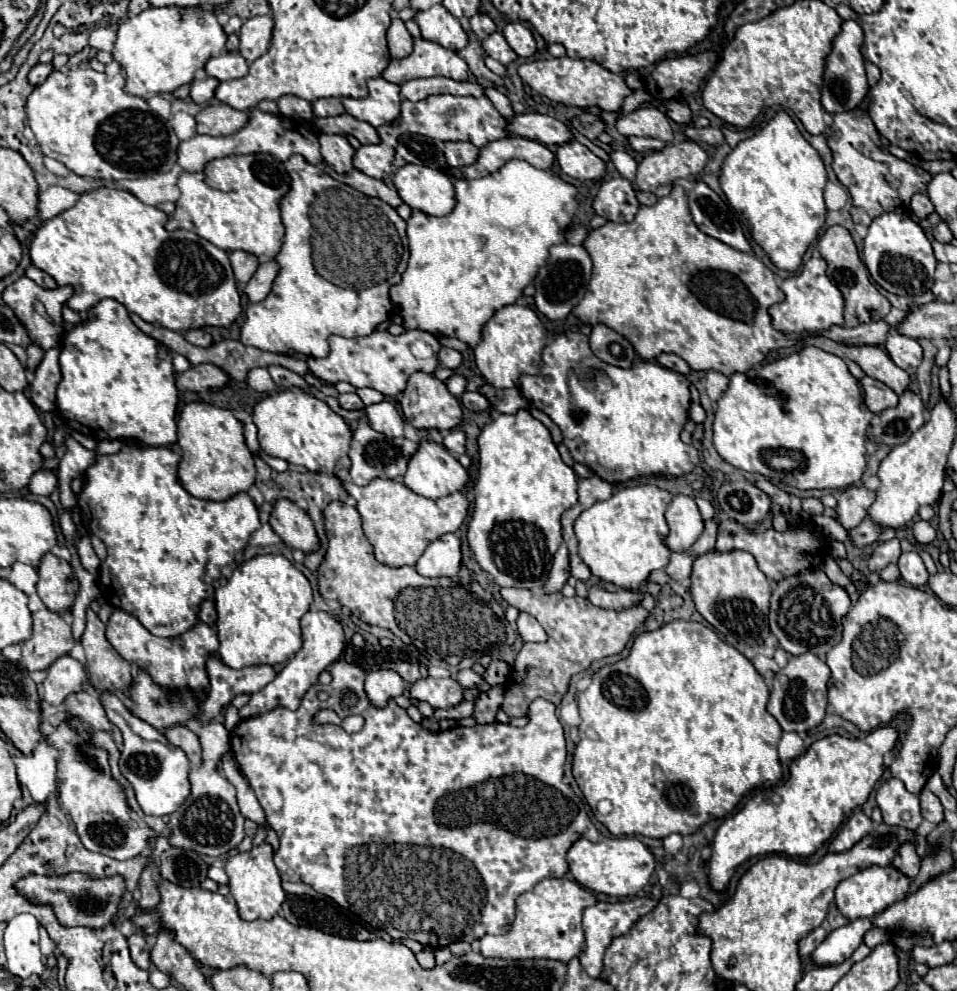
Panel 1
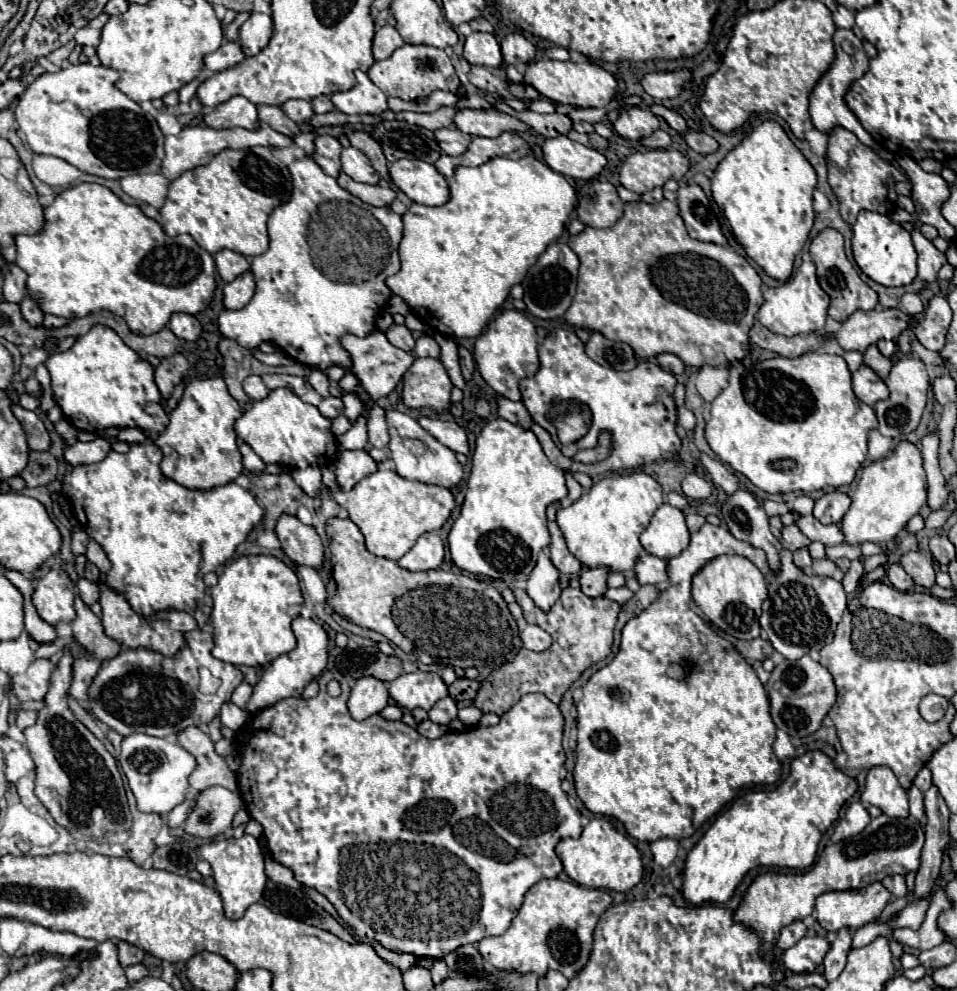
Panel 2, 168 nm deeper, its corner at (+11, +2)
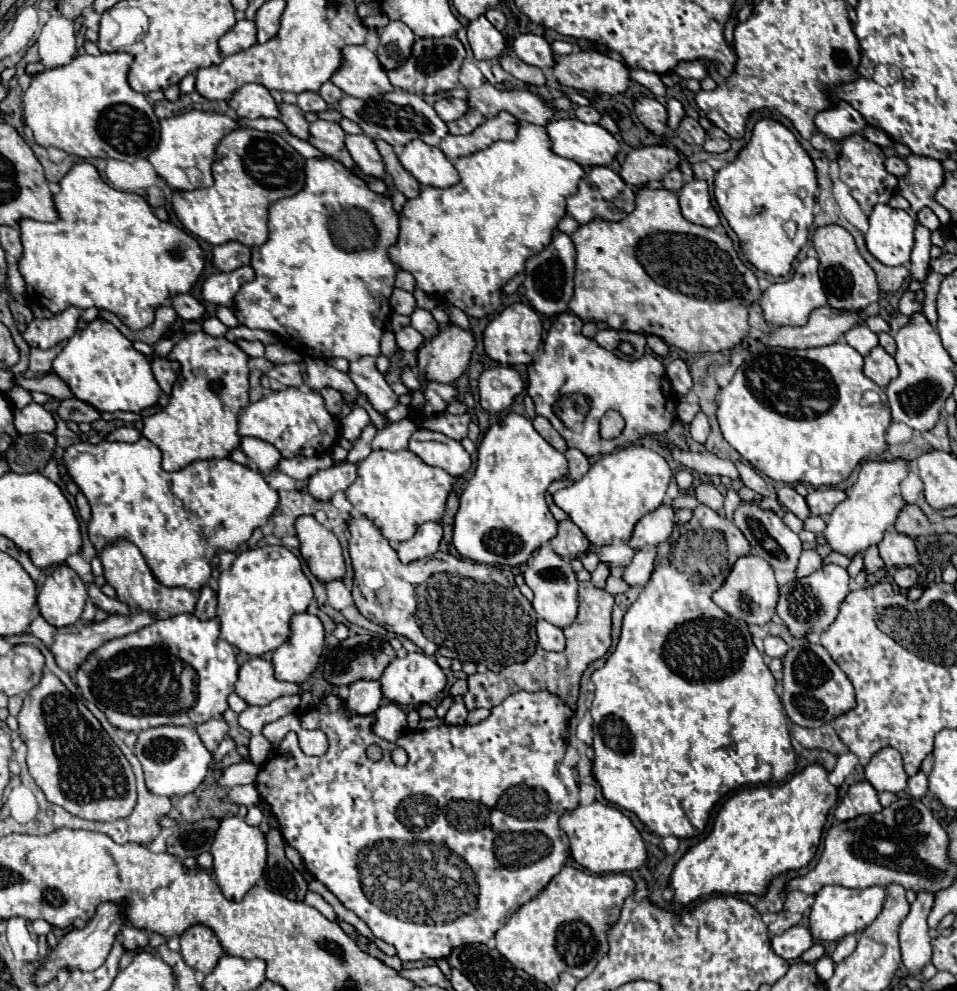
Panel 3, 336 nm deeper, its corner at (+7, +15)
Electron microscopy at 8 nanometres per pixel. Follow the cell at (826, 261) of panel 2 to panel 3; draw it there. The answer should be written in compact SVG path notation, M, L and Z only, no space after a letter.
M836 224L816 228L814 234L812 234L812 244L816 240L816 252L818 252L818 260L820 260L818 274L824 284L828 304L838 310L864 310L868 304L876 302L878 294L880 294L876 274L866 264L866 260L860 256L858 248L854 246L852 234L846 228L836 226Z

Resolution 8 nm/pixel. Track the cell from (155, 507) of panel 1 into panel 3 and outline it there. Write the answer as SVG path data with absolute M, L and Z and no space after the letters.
M140 438L138 442L134 444L126 444L126 442L100 442L100 444L86 444L86 442L80 442L80 444L72 444L64 450L64 464L66 464L66 470L70 474L70 478L78 484L80 492L86 496L86 500L90 502L90 508L92 508L92 520L88 522L88 536L90 536L90 542L94 544L96 550L102 550L114 542L120 542L122 538L132 542L134 546L138 546L138 550L142 552L142 556L146 558L146 564L150 566L154 578L164 584L164 586L180 586L180 588L186 588L186 590L202 590L204 586L208 586L210 582L210 576L212 576L212 570L218 566L218 558L220 554L224 552L234 552L240 544L244 544L250 536L252 536L252 530L254 528L262 528L270 516L274 514L276 506L278 506L278 492L272 490L264 478L260 476L260 472L256 470L250 470L242 464L236 464L232 462L230 458L222 458L222 460L206 460L206 462L194 462L178 472L166 472L162 470L160 462L162 462L162 452L156 444L152 444L148 438Z

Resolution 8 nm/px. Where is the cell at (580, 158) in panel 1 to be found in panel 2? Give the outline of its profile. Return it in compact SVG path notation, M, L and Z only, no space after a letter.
M564 135L546 139L544 147L544 161L558 173L572 177L572 179L594 179L606 167L606 157L590 149L582 143L576 143Z

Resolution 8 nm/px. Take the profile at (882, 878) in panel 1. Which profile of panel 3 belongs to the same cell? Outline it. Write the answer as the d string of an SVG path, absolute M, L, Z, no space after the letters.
M824 886L816 894L816 902L810 912L810 932L816 940L842 940L846 934L856 934L864 930L880 914L886 890L882 886L870 888L844 888L844 886Z

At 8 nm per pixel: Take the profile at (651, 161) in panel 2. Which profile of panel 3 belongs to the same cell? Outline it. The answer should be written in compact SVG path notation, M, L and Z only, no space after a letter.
M656 144L634 148L620 170L620 176L626 184L644 186L650 180L662 180L664 174L676 170L680 164L680 154L674 148Z

